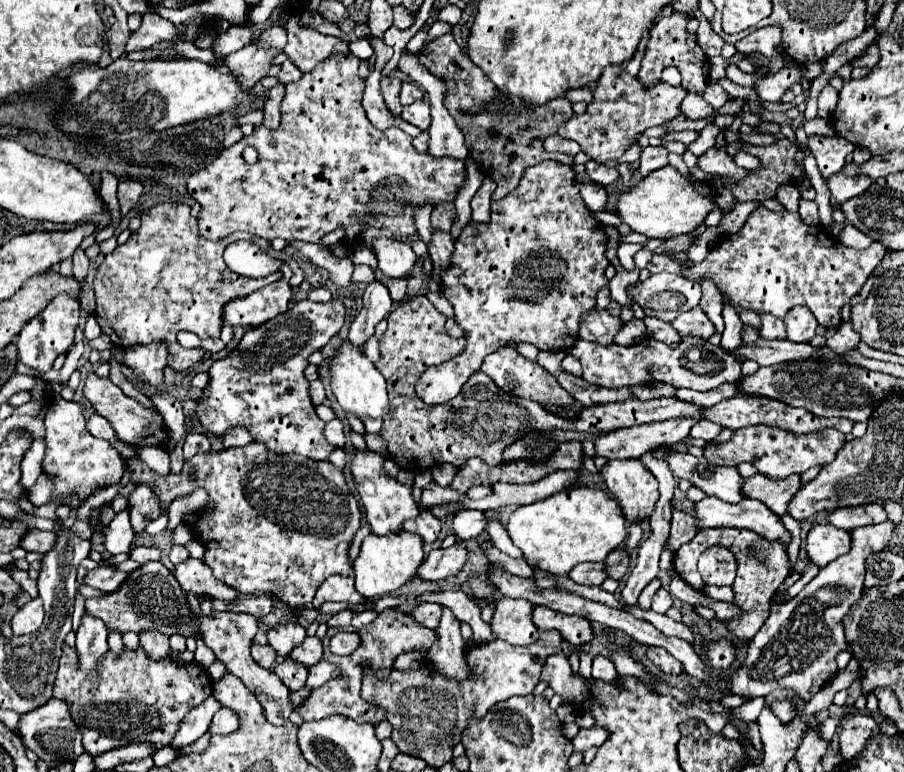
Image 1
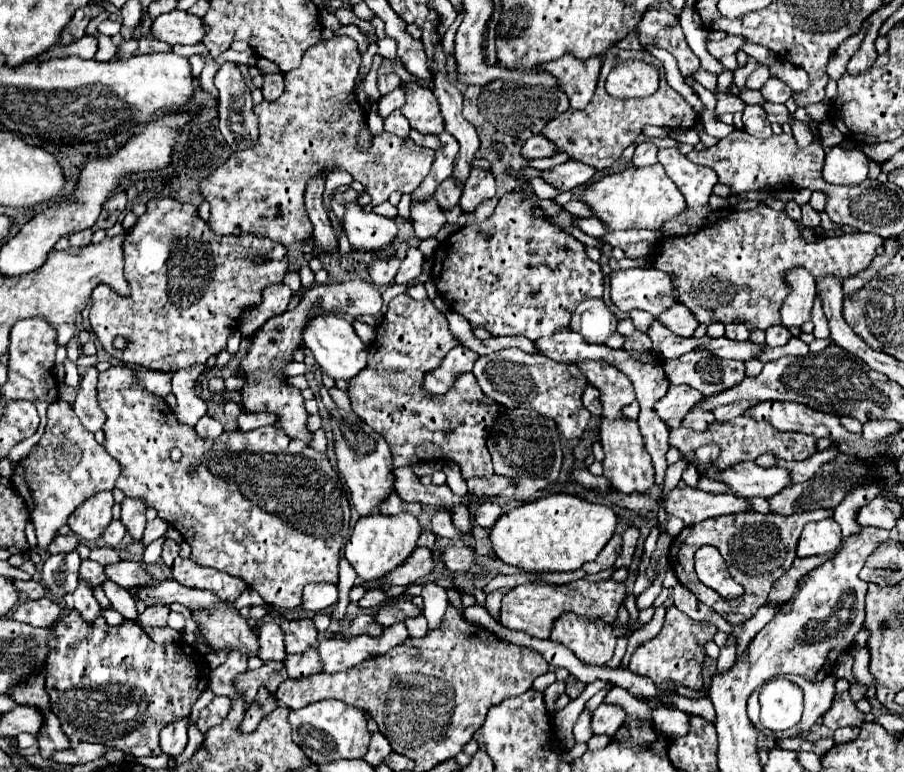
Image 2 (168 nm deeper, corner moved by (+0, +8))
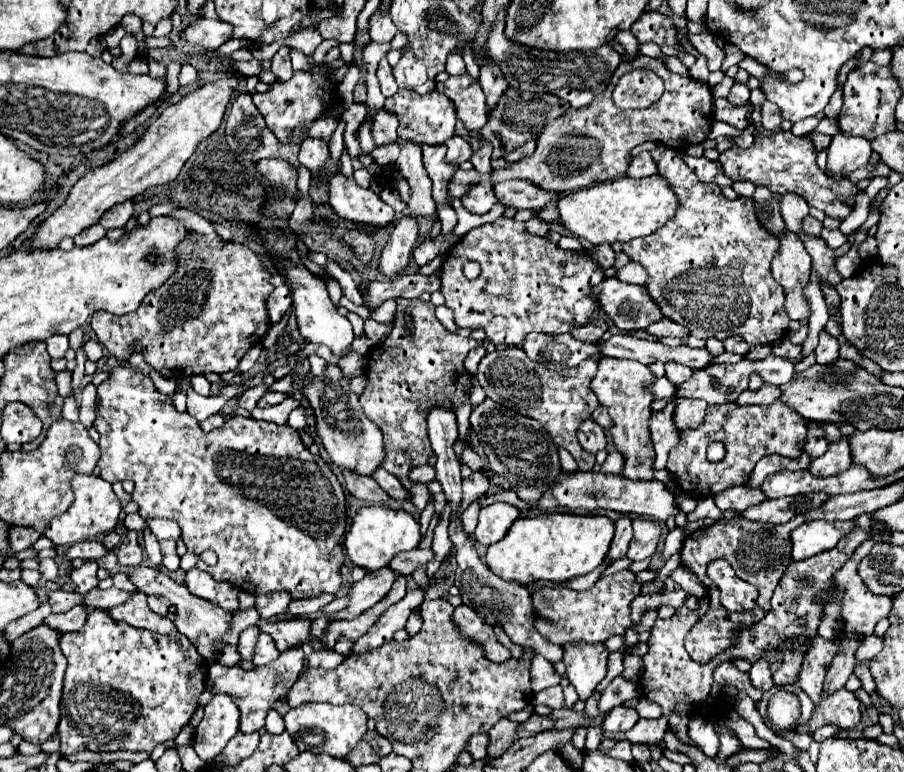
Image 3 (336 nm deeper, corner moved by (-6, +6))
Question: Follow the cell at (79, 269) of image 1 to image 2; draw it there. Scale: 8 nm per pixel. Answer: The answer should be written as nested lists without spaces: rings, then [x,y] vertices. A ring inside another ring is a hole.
[[[85,229],[85,231],[79,231],[79,233],[73,233],[69,237],[69,243],[73,247],[83,247],[87,243],[91,243],[91,237],[93,237],[93,229]]]

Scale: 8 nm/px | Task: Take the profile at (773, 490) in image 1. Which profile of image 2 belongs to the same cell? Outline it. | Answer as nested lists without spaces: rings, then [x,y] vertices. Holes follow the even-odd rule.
[[[829,445],[825,451],[817,451],[817,453],[813,453],[813,457],[807,457],[805,461],[795,461],[795,463],[793,463],[793,461],[783,461],[783,459],[779,459],[777,465],[791,471],[793,483],[803,483],[803,481],[811,479],[813,473],[815,473],[821,465],[833,461],[837,455],[839,455],[839,449],[837,449],[835,445]]]

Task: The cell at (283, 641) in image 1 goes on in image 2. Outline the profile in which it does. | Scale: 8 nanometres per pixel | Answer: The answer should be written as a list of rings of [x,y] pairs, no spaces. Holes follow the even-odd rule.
[[[273,621],[261,623],[257,657],[263,661],[283,661],[285,659],[283,633],[281,633],[281,627],[277,623],[273,623]]]

